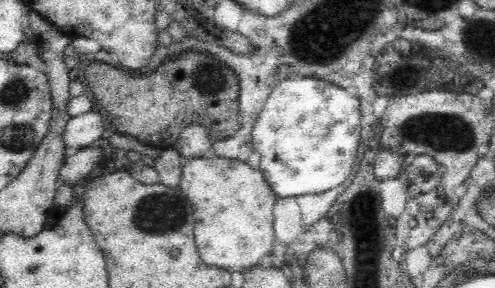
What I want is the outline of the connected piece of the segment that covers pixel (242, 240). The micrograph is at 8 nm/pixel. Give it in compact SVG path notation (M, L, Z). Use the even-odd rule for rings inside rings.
M195 158L185 162L182 168L182 175L179 188L187 195L189 202L192 204L193 212L195 212L195 240L197 240L197 248L201 252L201 258L205 260L205 264L209 266L219 266L225 268L229 272L241 272L253 264L257 264L263 256L271 255L276 238L274 235L274 208L276 206L277 196L273 189L269 188L269 184L265 183L264 174L260 171L259 167L254 167L239 160L231 160L227 158Z

